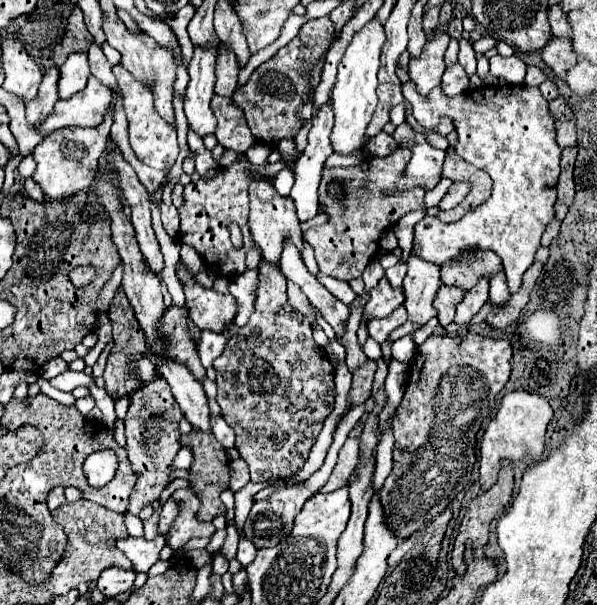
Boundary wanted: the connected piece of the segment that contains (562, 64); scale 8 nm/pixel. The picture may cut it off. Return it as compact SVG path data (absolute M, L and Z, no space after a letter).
M551 37L547 47L541 51L541 59L551 67L557 79L565 79L567 71L577 63L577 55L573 53L571 39L557 39L557 37Z

